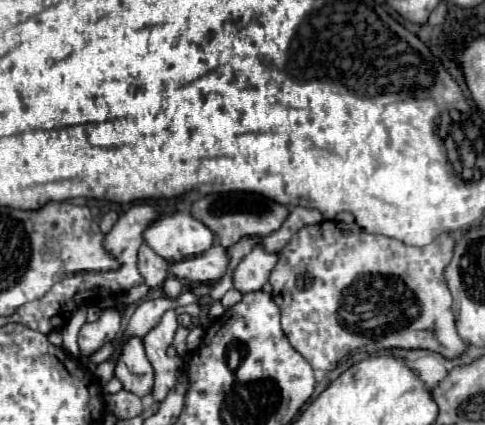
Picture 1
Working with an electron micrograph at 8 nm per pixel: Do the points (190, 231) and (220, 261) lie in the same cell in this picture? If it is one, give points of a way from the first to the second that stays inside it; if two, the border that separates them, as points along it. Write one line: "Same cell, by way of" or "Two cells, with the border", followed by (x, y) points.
Two cells, with the border (170, 264), (175, 264), (184, 261), (185, 259), (198, 257), (199, 255), (201, 255), (201, 253), (208, 251), (214, 244), (217, 243)

